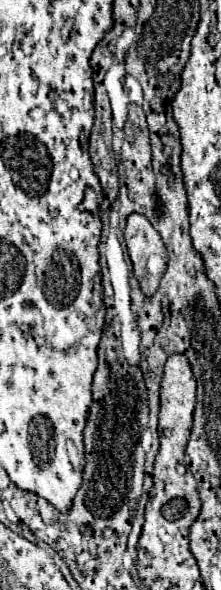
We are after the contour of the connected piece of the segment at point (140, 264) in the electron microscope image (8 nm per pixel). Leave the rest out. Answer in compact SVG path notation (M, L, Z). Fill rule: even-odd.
M130 214L124 228L124 240L134 276L140 284L142 294L148 298L160 286L166 268L166 248L162 244L162 238L144 216Z

